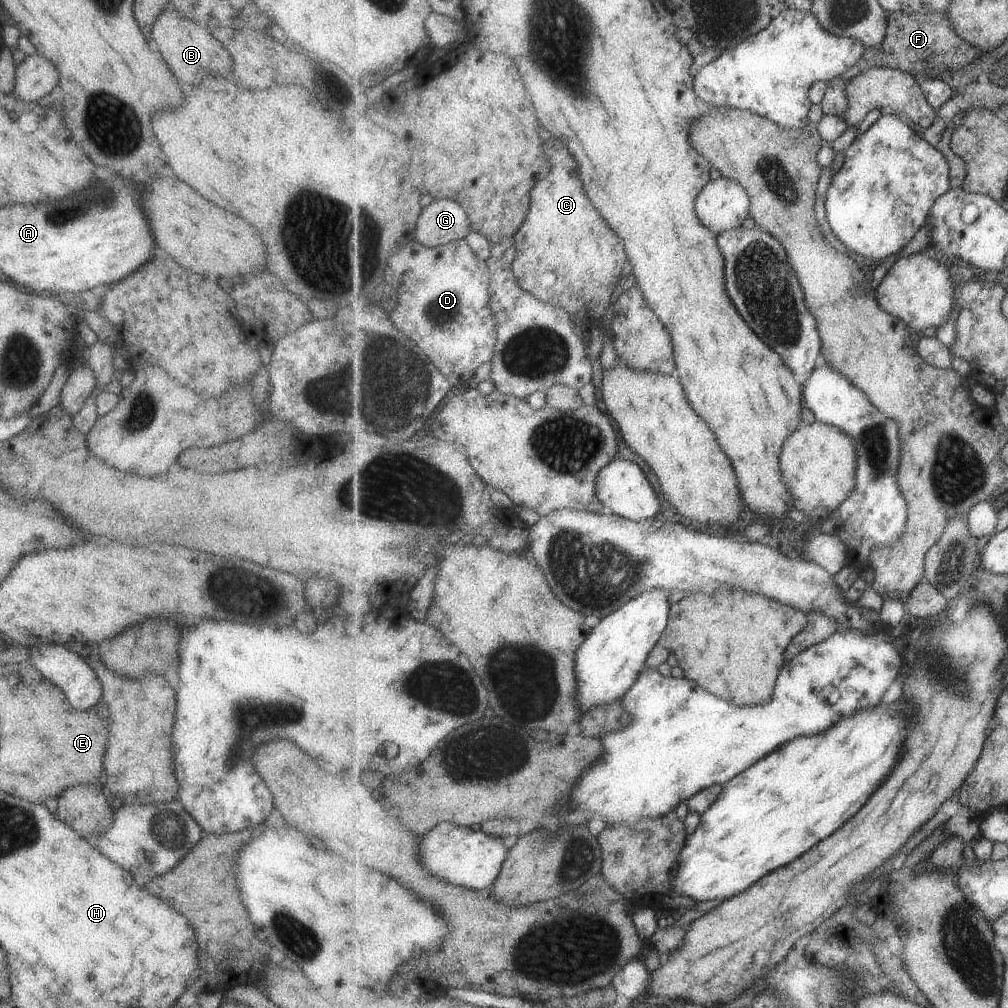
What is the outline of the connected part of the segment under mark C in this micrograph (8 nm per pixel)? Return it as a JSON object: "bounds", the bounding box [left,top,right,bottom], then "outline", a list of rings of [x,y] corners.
{"bounds":[512,136,627,316],"outline":[[[551,136],[541,147],[551,162],[551,174],[535,184],[531,214],[515,233],[512,245],[518,253],[513,271],[523,290],[547,304],[571,310],[571,314],[577,316],[583,316],[583,310],[589,314],[595,312],[593,316],[597,316],[603,308],[605,316],[613,300],[613,288],[619,286],[623,278],[627,250],[585,194],[579,164],[567,146]]]}

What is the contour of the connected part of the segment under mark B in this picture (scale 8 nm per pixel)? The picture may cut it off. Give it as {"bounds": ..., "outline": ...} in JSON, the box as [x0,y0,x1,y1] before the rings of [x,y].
{"bounds":[151,9,231,86],"outline":[[[163,9],[163,12],[157,16],[157,20],[153,22],[151,29],[152,39],[158,46],[159,53],[167,62],[169,70],[175,74],[175,78],[187,86],[195,86],[199,84],[199,80],[209,74],[209,70],[213,70],[215,74],[229,74],[231,70],[231,58],[227,54],[227,50],[215,40],[215,37],[203,26],[189,22],[185,18],[181,18],[179,12],[175,10]]]}

